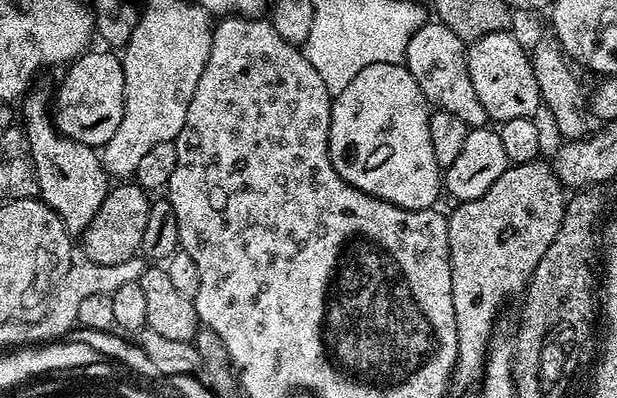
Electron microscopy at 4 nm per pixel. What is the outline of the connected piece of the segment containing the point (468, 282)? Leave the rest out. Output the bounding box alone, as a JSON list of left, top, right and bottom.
[447,158,565,363]

